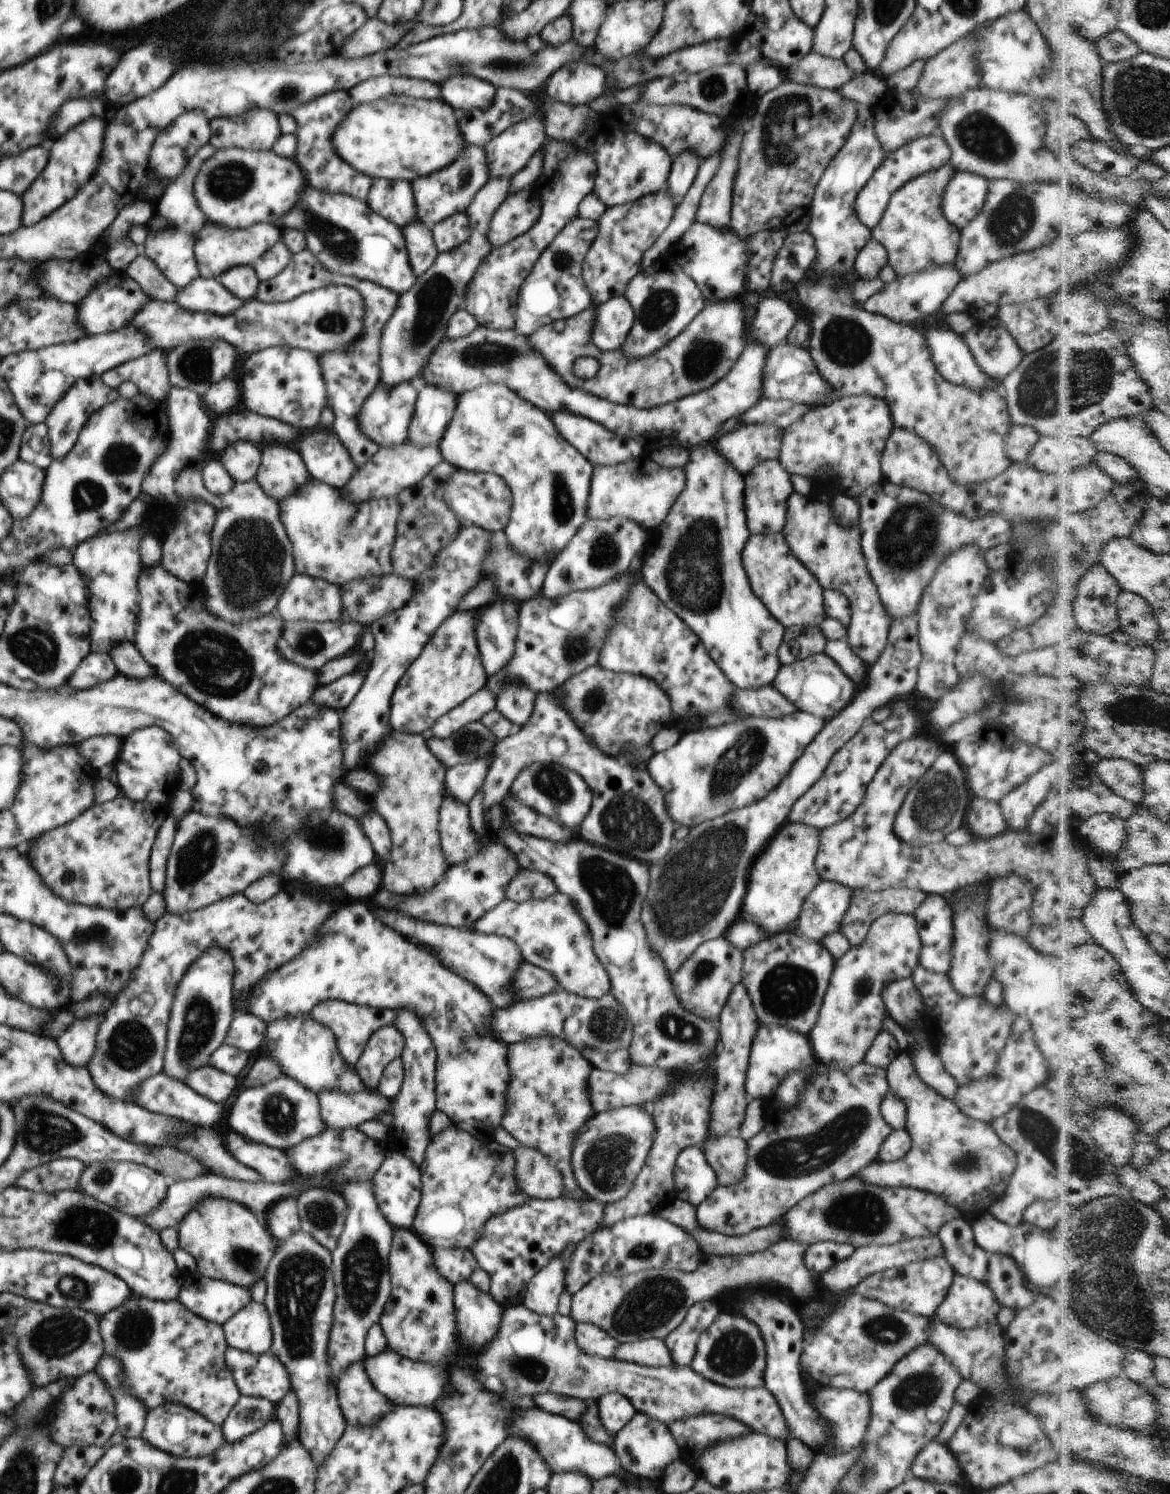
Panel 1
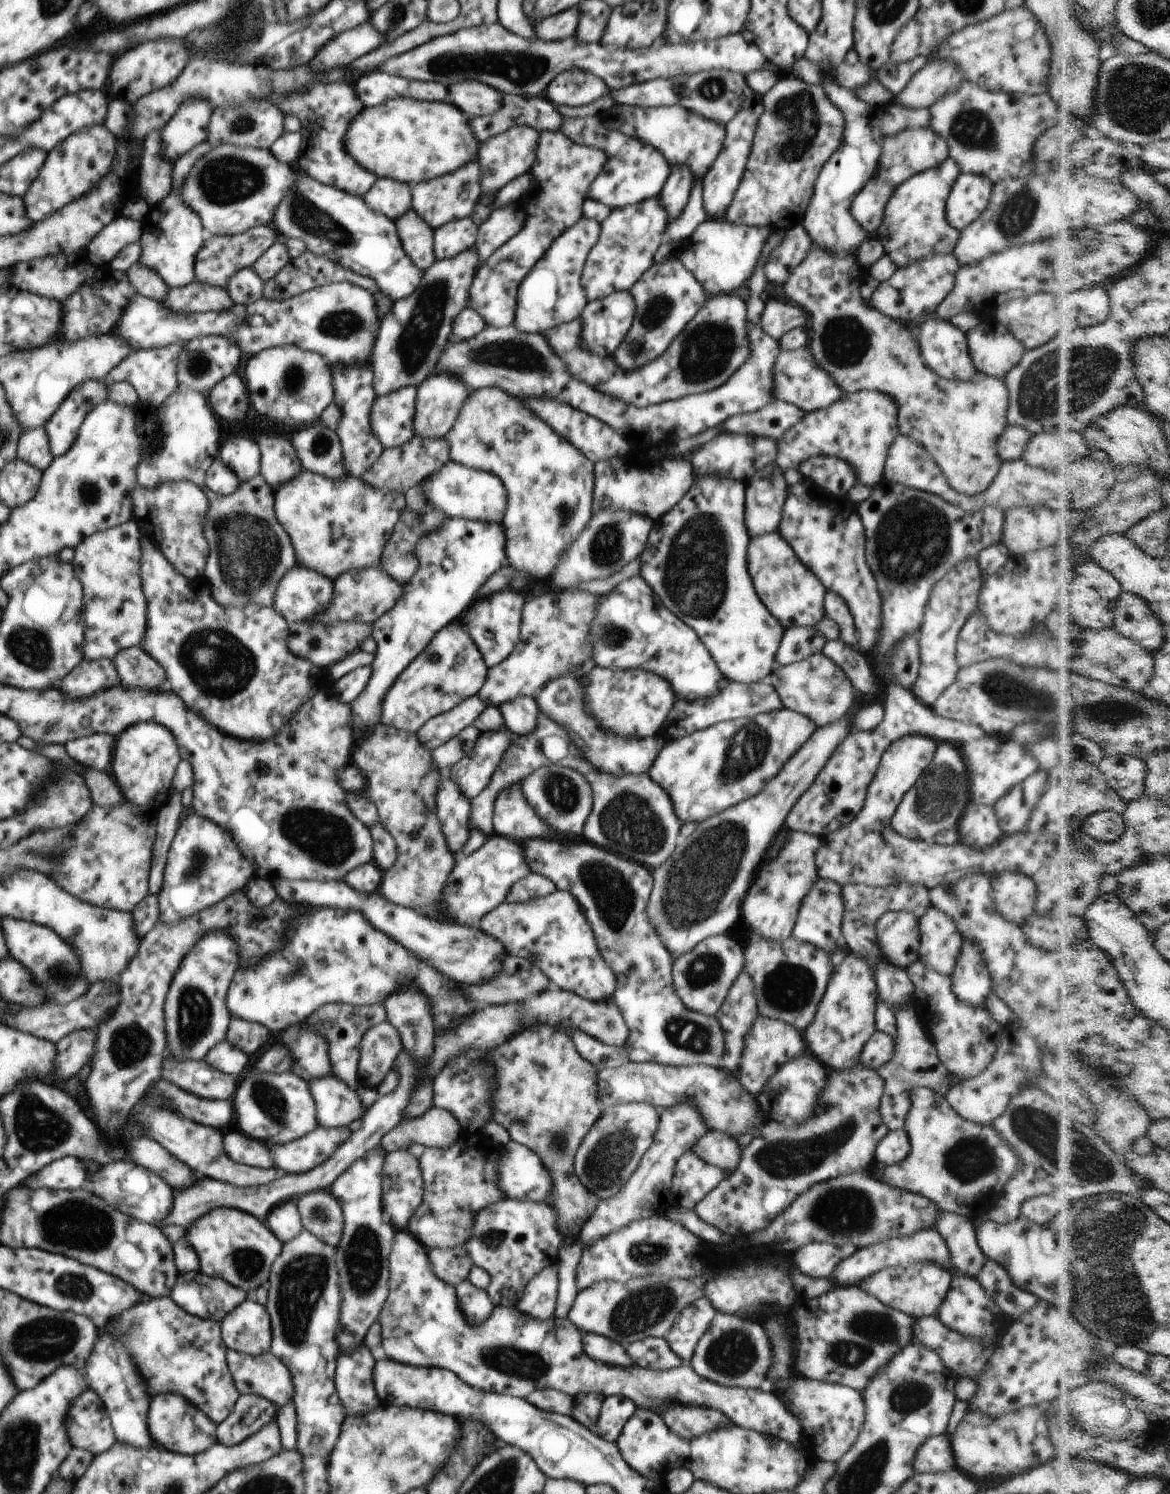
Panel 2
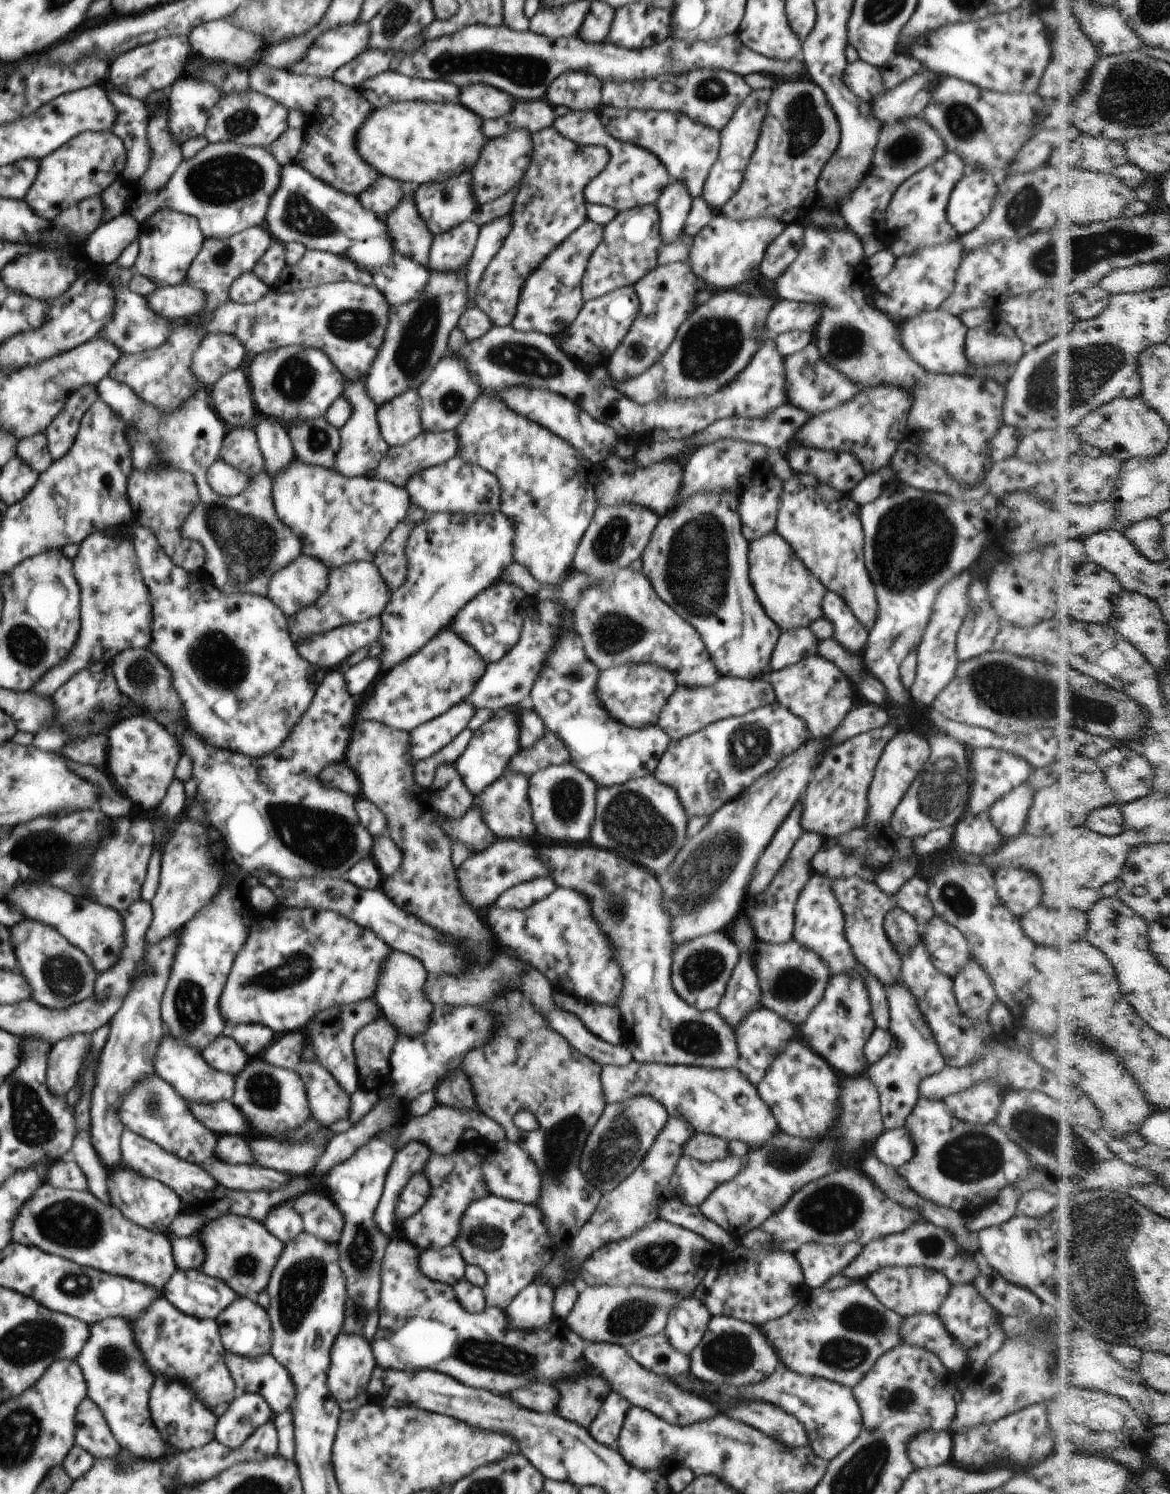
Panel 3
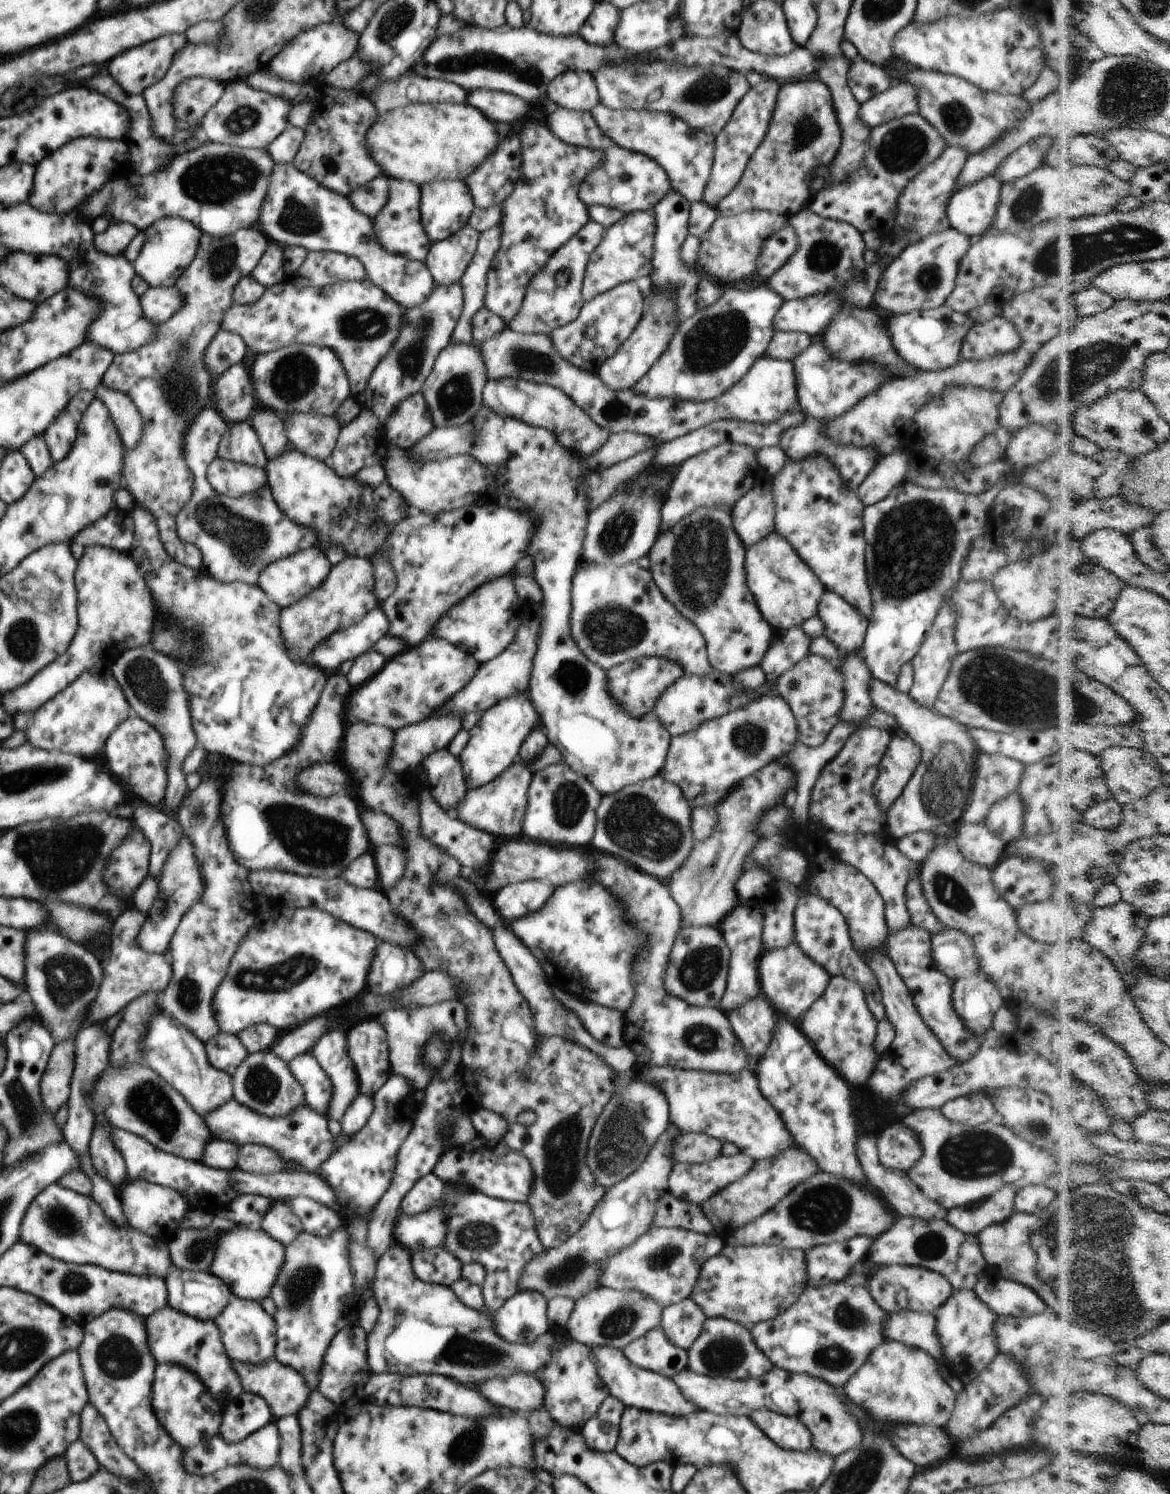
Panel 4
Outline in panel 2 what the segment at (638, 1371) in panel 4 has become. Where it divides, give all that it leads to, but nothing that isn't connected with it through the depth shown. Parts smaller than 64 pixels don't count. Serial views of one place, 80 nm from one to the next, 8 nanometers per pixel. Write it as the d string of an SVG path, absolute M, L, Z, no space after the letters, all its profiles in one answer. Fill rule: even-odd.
M582 1331L581 1341L584 1352L596 1362L625 1367L636 1365L626 1354L625 1348L603 1334ZM688 1405L667 1407L660 1416L674 1434L686 1440L728 1427L731 1422L720 1411Z

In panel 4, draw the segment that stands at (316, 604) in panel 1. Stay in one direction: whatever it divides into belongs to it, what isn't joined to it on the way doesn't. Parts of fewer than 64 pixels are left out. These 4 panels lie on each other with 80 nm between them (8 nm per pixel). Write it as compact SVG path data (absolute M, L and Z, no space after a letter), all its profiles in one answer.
M307 548L298 551L292 557L286 557L280 561L273 562L267 566L259 576L257 586L260 587L280 609L288 608L295 602L301 601L302 598L317 589L328 576L331 564L324 552L316 548Z

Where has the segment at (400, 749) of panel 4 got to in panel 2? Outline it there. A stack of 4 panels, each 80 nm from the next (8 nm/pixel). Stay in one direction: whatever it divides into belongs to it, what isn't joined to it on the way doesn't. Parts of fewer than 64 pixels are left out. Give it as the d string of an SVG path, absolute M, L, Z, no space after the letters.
M478 694L472 695L451 711L431 718L418 730L418 738L432 752L437 746L456 736L464 727L472 725L486 707L485 700Z

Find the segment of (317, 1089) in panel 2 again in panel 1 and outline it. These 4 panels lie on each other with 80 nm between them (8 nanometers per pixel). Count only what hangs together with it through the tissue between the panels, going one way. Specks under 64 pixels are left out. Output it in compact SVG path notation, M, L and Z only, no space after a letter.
M377 1090L349 1096L342 1091L324 1091L318 1096L321 1117L328 1129L356 1129L368 1120L378 1119L391 1101Z

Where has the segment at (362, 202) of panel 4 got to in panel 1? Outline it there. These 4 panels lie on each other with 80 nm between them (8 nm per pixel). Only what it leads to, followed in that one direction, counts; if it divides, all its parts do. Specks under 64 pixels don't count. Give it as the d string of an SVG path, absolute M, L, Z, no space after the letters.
M375 179L367 196L367 205L400 229L418 219L411 183Z

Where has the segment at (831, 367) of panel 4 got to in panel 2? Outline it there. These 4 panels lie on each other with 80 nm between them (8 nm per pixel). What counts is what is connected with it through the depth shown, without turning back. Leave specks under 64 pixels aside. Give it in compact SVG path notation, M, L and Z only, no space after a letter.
M809 346L796 350L779 349L773 369L773 396L781 401L792 403L804 412L814 412L833 405L843 394L834 379L815 361Z

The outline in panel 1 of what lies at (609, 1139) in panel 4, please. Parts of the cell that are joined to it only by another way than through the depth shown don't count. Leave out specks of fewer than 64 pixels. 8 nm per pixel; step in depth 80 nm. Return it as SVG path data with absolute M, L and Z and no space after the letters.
M632 1105L605 1110L594 1115L576 1133L571 1152L571 1167L578 1186L590 1198L610 1204L622 1200L632 1190L637 1174L642 1170L653 1145L655 1122L644 1106Z

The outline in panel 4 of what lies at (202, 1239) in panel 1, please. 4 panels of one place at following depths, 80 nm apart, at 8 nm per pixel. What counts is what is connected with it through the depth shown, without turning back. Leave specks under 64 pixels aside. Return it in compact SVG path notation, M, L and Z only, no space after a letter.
M224 1223L219 1230L217 1247L209 1272L224 1281L234 1297L260 1302L269 1296L270 1289L285 1261L285 1246L261 1228L252 1228L234 1223Z

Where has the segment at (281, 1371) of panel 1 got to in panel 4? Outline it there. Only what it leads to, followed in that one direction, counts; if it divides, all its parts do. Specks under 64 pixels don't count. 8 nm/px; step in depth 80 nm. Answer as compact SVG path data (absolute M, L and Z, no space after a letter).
M275 1358L266 1359L253 1365L244 1361L232 1361L231 1365L239 1378L240 1384L243 1386L243 1390L264 1398L271 1408L274 1419L279 1419L286 1415L296 1415L306 1404L310 1391L303 1378L294 1369L278 1362Z

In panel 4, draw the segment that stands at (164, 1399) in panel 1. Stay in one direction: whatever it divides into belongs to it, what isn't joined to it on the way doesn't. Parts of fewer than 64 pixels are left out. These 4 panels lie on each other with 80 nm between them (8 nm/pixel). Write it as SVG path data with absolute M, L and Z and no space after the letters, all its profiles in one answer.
M166 1305L145 1317L145 1334L150 1352L158 1365L174 1363L183 1369L188 1368L202 1381L206 1390L215 1399L219 1399L223 1405L227 1401L220 1397L221 1392L224 1394L228 1392L232 1396L232 1394L240 1394L244 1391L240 1388L239 1378L232 1368L218 1325L214 1321L203 1321Z

